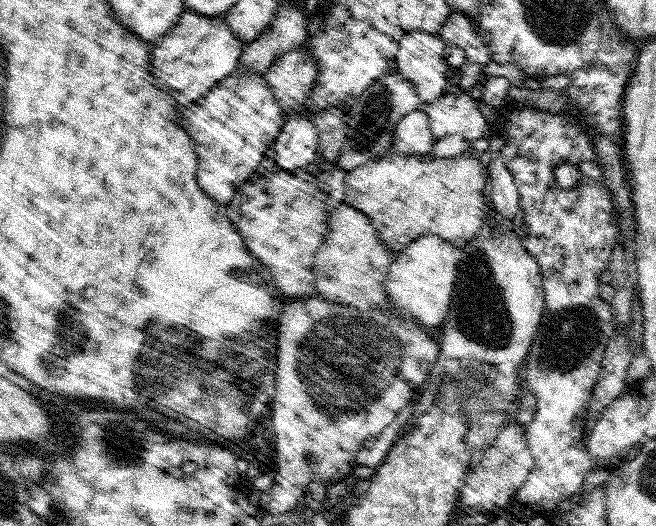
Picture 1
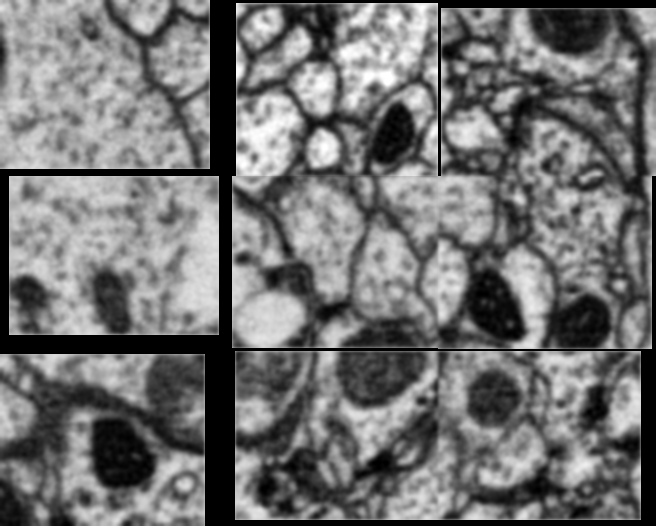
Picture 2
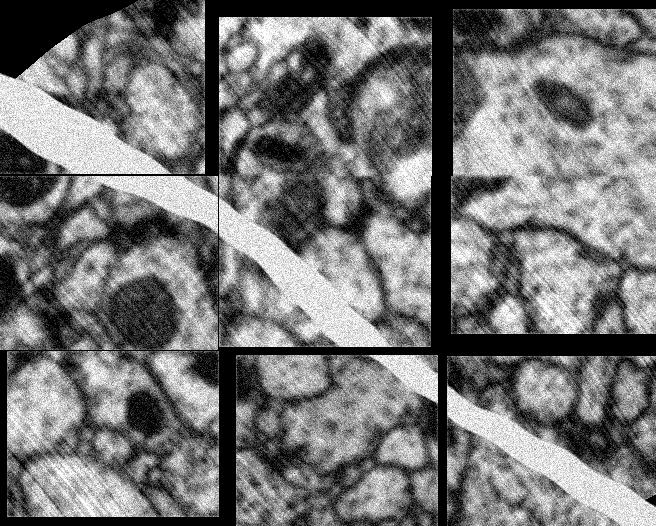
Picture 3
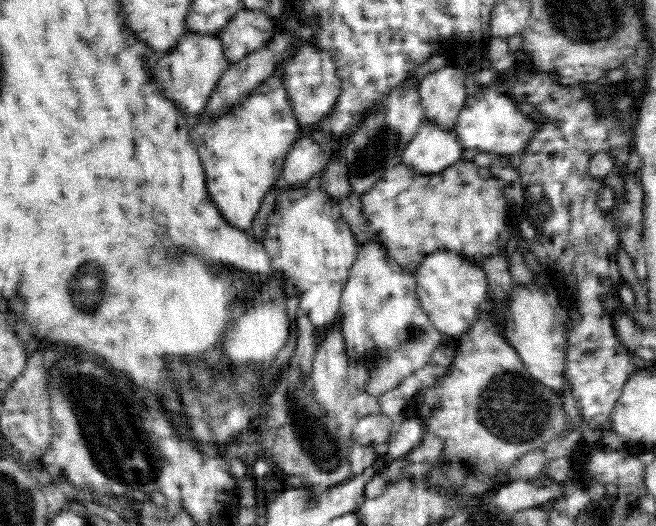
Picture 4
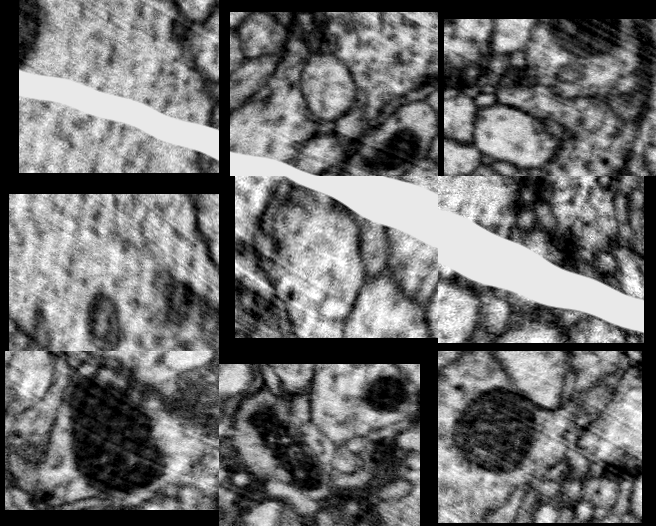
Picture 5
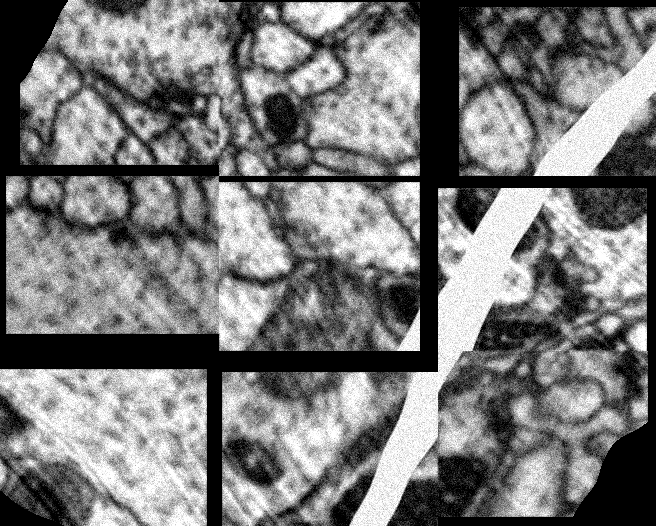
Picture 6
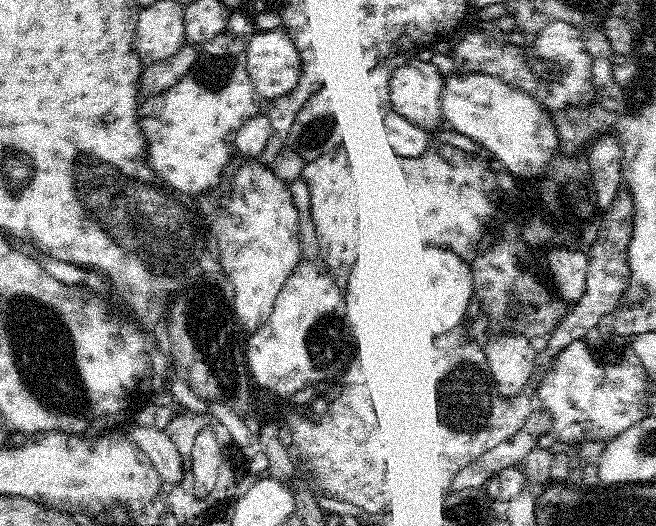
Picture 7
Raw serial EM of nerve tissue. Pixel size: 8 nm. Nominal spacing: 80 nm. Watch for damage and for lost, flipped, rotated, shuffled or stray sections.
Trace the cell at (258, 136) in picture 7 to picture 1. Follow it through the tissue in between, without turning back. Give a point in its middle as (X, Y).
(296, 148)

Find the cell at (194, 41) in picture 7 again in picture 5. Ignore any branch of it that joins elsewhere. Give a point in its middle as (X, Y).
(261, 35)

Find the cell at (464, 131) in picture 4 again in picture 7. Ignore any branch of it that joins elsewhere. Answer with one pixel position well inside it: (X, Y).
(510, 125)

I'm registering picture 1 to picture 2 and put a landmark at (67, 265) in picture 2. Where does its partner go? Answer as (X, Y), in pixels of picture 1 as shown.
(33, 278)

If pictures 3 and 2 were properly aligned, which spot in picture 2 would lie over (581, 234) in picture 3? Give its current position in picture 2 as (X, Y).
(188, 161)

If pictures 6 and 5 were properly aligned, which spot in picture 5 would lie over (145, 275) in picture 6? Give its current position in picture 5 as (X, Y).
(160, 79)

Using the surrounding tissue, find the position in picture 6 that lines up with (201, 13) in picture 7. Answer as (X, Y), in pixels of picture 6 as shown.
(169, 158)

